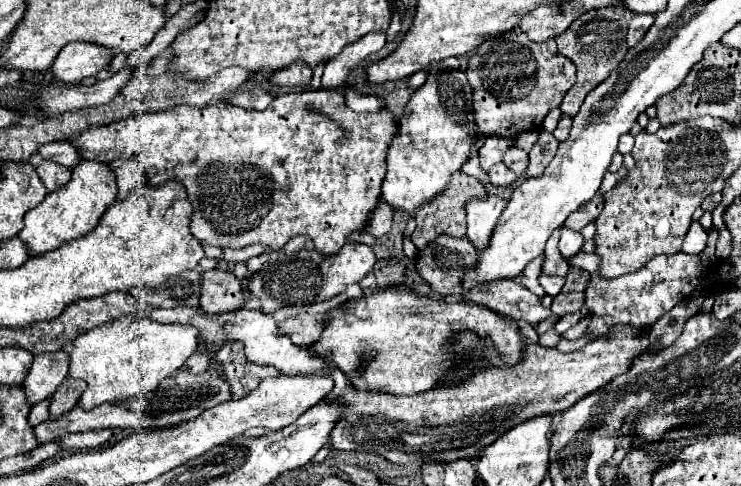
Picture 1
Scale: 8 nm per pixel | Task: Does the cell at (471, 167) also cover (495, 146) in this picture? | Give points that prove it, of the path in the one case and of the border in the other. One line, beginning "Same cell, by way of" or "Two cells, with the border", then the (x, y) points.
Two cells, with the border (486, 136), (483, 146), (479, 149), (478, 152), (478, 158), (480, 161), (481, 169), (486, 170)

